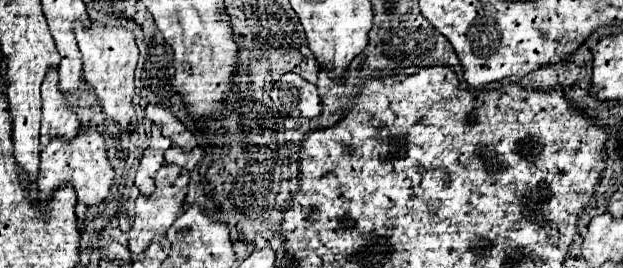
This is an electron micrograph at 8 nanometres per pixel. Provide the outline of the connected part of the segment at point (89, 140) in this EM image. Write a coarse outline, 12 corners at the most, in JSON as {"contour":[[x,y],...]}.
{"contour":[[86,126],[42,148],[40,206],[70,184],[84,206],[108,196],[104,138]]}

